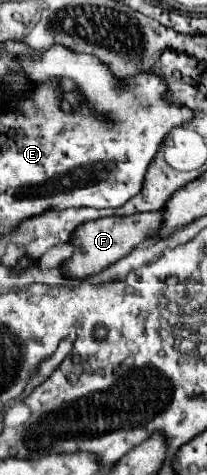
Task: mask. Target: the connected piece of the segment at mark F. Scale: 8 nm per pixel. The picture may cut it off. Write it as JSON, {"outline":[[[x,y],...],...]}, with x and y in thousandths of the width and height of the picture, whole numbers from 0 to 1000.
{"outline":[[[778,440],[720,444],[720,448],[662,448],[662,453],[623,453],[623,457],[507,457],[507,461],[411,469],[372,482],[372,491],[353,499],[362,533],[333,549],[304,554],[304,571],[343,587],[401,587],[401,583],[459,579],[459,575],[498,571],[507,562],[527,562],[536,554],[556,554],[565,545],[585,545],[594,537],[633,533],[671,512],[749,503],[778,474],[787,474]]]}

